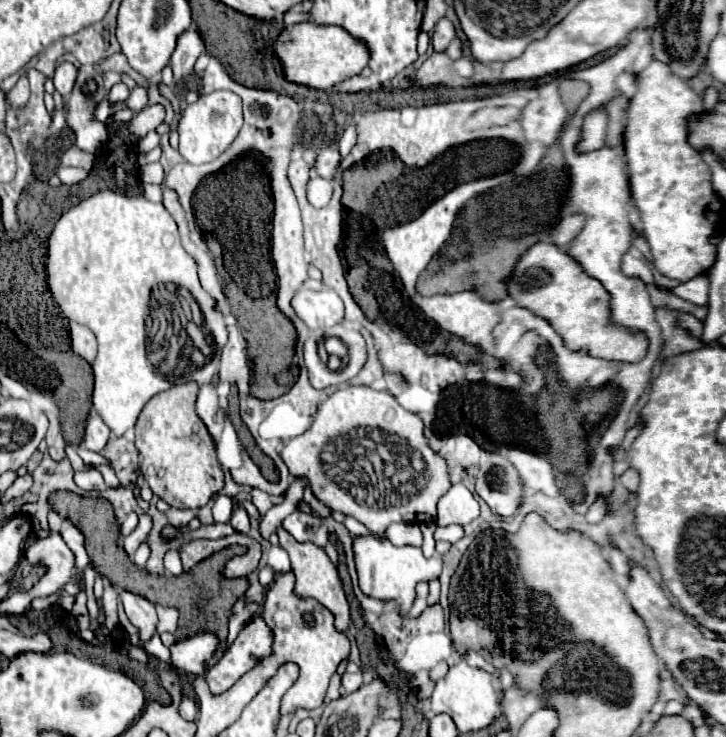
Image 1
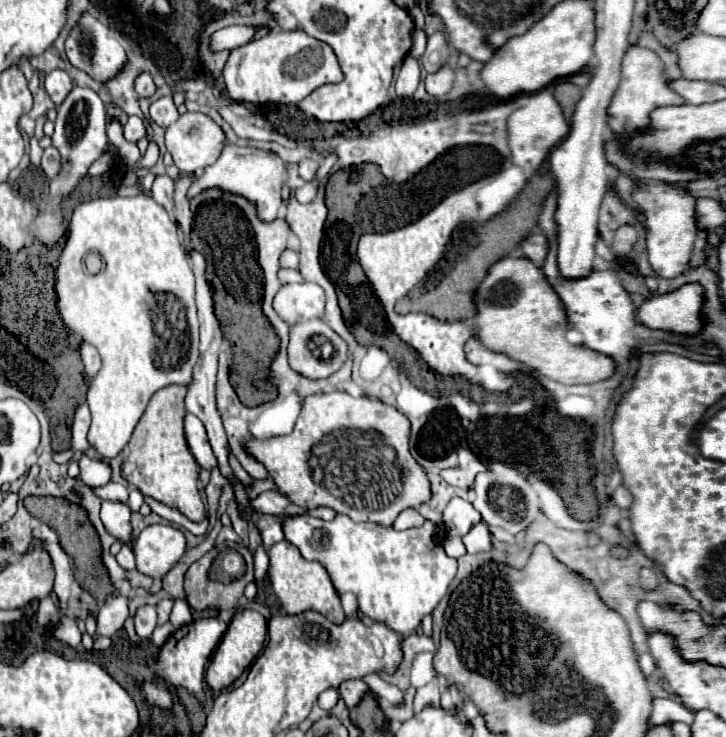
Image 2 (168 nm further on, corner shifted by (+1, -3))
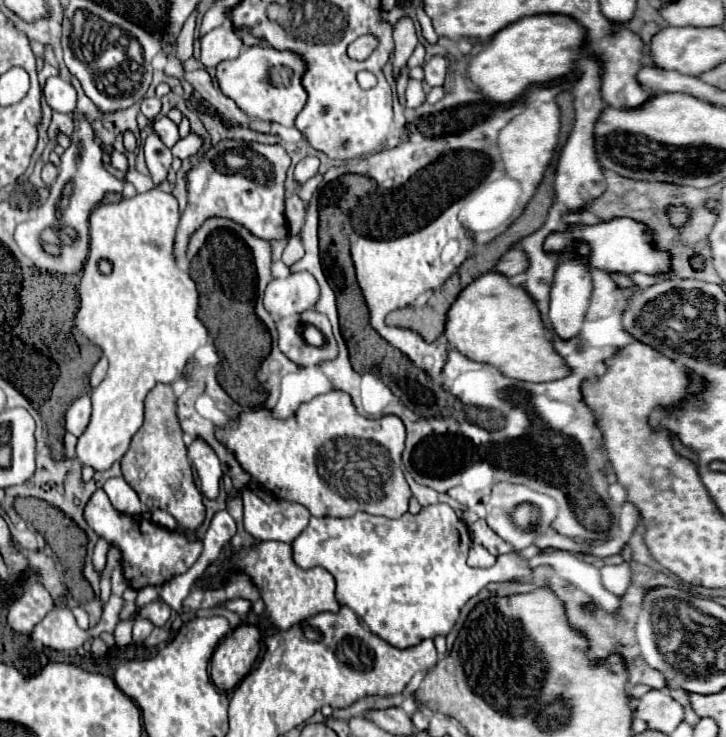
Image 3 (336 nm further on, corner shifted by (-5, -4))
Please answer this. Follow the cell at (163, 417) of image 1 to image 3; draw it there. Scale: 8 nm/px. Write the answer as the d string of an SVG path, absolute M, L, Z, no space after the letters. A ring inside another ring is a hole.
M155 385L149 391L145 399L145 421L121 459L121 471L127 483L135 487L141 503L149 509L171 513L177 523L187 529L197 529L205 521L205 505L193 479L193 467L187 459L187 447L177 419L177 397L171 385Z

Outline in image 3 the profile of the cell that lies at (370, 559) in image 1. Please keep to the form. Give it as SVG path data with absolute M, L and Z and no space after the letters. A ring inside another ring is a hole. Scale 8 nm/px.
M437 503L425 507L419 515L405 513L399 519L375 517L369 513L357 513L353 517L311 517L307 529L293 541L293 559L301 569L323 567L337 583L335 597L339 605L353 609L375 635L391 643L393 647L411 647L421 639L433 639L435 635L447 635L459 617L459 609L469 597L479 593L489 581L529 579L531 569L515 555L499 555L497 563L489 569L473 569L467 561L469 529L463 519L447 505Z

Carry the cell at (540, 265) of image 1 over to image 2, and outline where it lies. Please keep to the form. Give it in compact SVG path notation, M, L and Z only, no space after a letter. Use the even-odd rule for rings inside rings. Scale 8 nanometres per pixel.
M509 256L509 258L495 262L489 268L487 276L483 278L481 286L477 288L473 302L477 308L477 314L471 320L475 324L475 336L491 352L505 354L511 360L517 360L517 362L525 364L527 368L535 370L537 374L547 376L561 384L591 384L591 382L607 380L615 374L615 362L609 356L603 356L603 354L587 350L583 346L575 346L575 344L567 342L565 332L569 326L567 326L567 318L563 312L561 300L553 292L553 288L547 284L545 276L541 274L541 268L537 264L533 264L531 260L527 260L523 256Z

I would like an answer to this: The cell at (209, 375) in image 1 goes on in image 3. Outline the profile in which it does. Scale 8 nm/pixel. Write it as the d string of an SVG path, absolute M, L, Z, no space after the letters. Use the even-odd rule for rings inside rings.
M151 189L137 193L131 199L121 199L119 203L97 205L89 217L89 255L81 271L81 281L77 287L79 309L75 315L75 327L95 345L103 349L109 359L107 377L99 387L91 391L91 423L87 431L77 441L77 457L83 465L91 465L95 471L109 469L119 461L131 443L131 437L139 431L145 415L145 397L157 383L173 383L181 379L187 371L187 363L193 359L195 351L203 347L209 339L207 327L197 317L199 293L195 281L183 271L173 255L175 233L179 227L179 207L171 193L161 189ZM101 259L111 261L113 271L103 275L97 267Z

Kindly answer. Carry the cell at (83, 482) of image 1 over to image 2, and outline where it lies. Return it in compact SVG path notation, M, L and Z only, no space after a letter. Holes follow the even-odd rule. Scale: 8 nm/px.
M109 482L107 486L101 486L101 488L95 488L95 494L101 498L101 500L113 500L113 502L127 502L127 496L129 496L129 490L123 486L123 484L117 484L117 482Z

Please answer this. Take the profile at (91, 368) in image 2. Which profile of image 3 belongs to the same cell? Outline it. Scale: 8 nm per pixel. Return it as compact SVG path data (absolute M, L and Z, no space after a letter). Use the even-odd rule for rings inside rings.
M101 357L99 361L97 361L97 365L93 367L93 371L91 371L91 387L97 387L103 379L105 379L105 373L107 373L107 359L105 357Z

